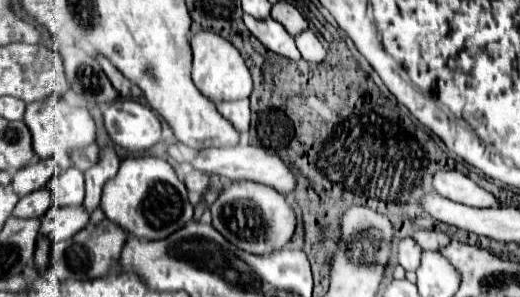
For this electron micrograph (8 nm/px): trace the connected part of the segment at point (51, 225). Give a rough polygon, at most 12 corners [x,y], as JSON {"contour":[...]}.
{"contour":[[52,206],[40,218],[40,234],[68,240],[90,220],[84,206]]}

